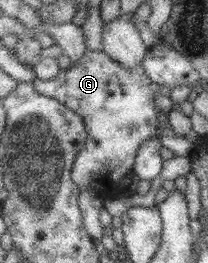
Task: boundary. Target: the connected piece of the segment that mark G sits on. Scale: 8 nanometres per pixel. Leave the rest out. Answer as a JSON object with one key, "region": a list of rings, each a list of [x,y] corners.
{"region":[[[88,50],[85,57],[81,57],[77,63],[72,63],[68,69],[63,69],[52,81],[41,80],[37,77],[33,84],[40,94],[66,104],[86,120],[90,138],[87,140],[86,148],[78,155],[72,170],[73,180],[79,185],[79,190],[99,190],[108,198],[128,194],[129,188],[123,184],[123,179],[134,171],[134,162],[138,158],[142,145],[157,137],[160,122],[159,109],[155,105],[156,87],[153,80],[147,76],[147,69],[142,65],[135,68],[127,67],[104,50]]]}

